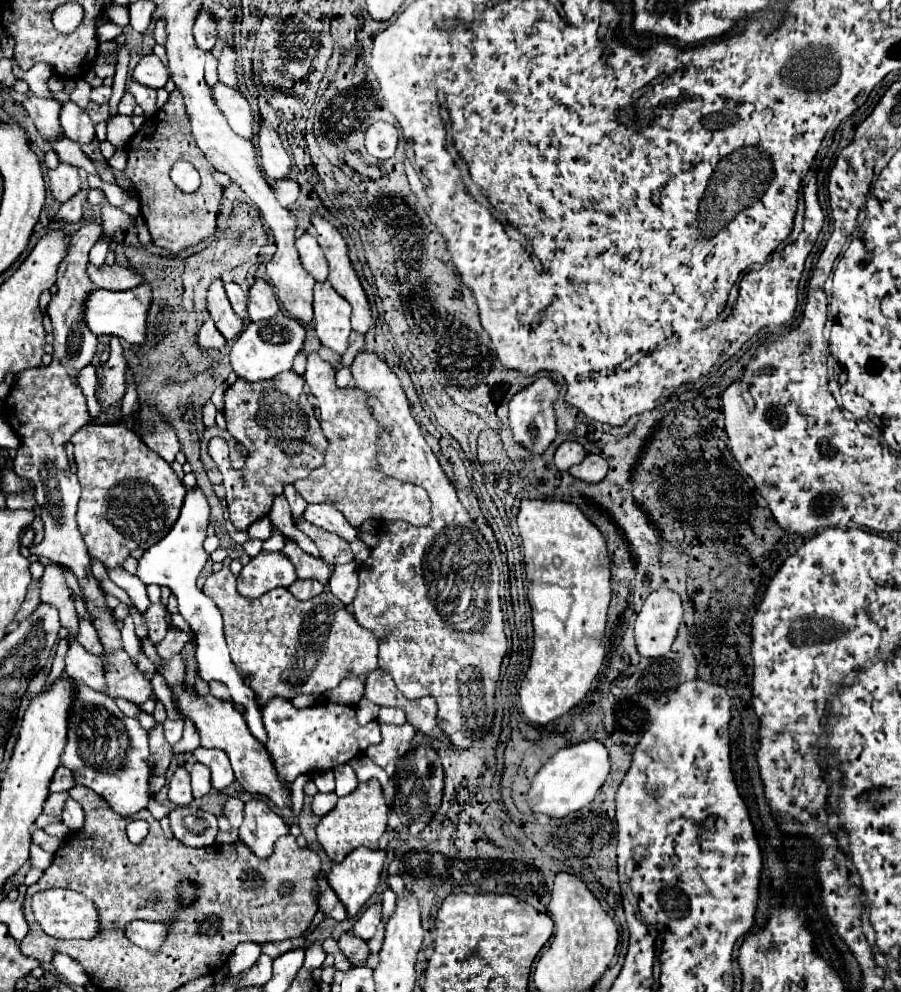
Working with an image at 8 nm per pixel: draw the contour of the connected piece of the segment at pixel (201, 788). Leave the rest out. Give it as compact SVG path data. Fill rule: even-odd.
M196 763L190 771L192 777L192 791L194 797L204 797L210 789L212 789L212 781L210 781L210 769L202 763Z

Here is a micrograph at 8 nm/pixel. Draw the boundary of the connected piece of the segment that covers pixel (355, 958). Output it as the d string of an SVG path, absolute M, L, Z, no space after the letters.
M344 931L338 939L338 945L340 945L342 953L350 959L352 965L364 965L370 955L368 943L364 939L358 939L352 931Z

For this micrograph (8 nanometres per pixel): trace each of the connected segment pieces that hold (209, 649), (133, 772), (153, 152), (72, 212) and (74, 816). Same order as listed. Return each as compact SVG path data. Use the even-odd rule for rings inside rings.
M188 487L186 489L186 497L184 497L184 505L180 511L178 521L174 523L174 527L168 531L168 535L164 539L160 539L156 545L152 545L144 557L138 561L138 577L142 583L150 585L164 585L172 591L172 595L176 595L178 599L178 611L180 615L186 619L186 623L192 627L196 641L200 641L198 649L196 649L196 659L198 659L198 667L200 667L200 677L204 681L216 679L222 681L230 693L232 693L232 701L234 703L242 703L246 707L246 723L252 731L252 735L260 741L266 743L266 731L262 725L262 713L260 707L256 705L254 693L252 689L242 683L242 677L238 675L234 663L230 661L228 655L228 647L224 641L224 633L222 633L222 615L218 611L218 607L212 603L210 597L206 597L198 587L196 587L196 579L208 559L208 553L204 551L202 543L206 539L206 527L210 523L210 507L208 501L204 497L204 493L200 491L200 487Z
M76 683L76 701L70 711L70 725L68 725L68 745L62 755L62 765L68 767L78 785L90 787L100 797L106 799L110 809L122 817L134 815L136 811L148 805L148 733L140 727L140 723L132 717L126 717L106 693L98 693L84 683Z
M178 89L170 93L168 101L156 115L144 121L140 131L130 139L126 151L128 165L124 173L132 179L132 183L138 189L140 215L148 225L154 245L166 249L168 253L182 253L190 247L208 241L216 233L222 187L212 177L214 167L206 161L190 133L190 119L186 117L186 107L182 103L182 93ZM174 161L190 161L198 169L202 185L194 193L184 193L170 181L168 173Z
M79 169L79 176L81 182L81 190L74 195L74 199L70 199L70 203L64 203L58 211L58 219L62 221L80 221L82 219L82 205L86 201L86 195L88 195L87 177L88 174L83 170Z
M68 798L62 813L62 821L70 831L78 831L84 822L84 812L79 803L75 802L72 798Z

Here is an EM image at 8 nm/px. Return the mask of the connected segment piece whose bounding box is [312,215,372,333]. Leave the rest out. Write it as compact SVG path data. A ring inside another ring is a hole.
M312 217L312 225L316 229L316 237L318 237L318 245L322 247L326 259L328 259L328 267L330 267L330 275L328 275L328 281L332 283L332 287L352 305L352 329L354 331L360 331L360 333L366 333L368 327L372 325L372 315L370 315L370 307L368 307L368 299L366 299L366 293L358 281L358 275L352 267L352 261L350 261L350 255L348 255L348 245L346 245L346 239L342 237L342 233L330 225L326 219L322 217Z

